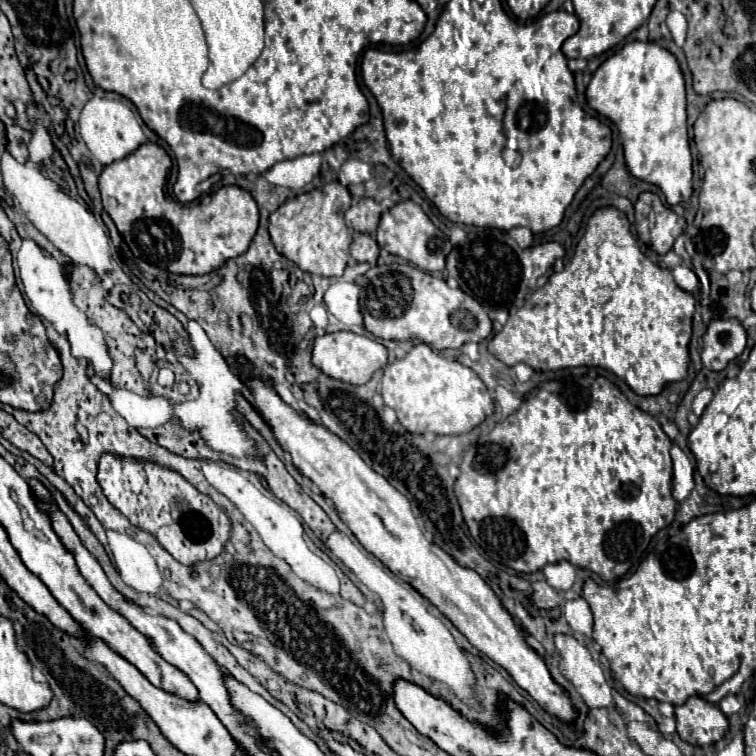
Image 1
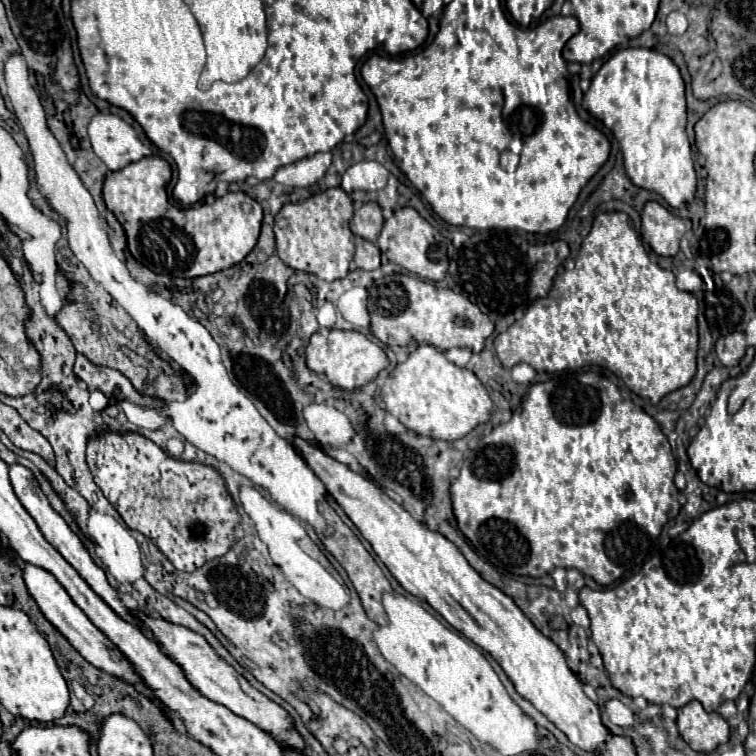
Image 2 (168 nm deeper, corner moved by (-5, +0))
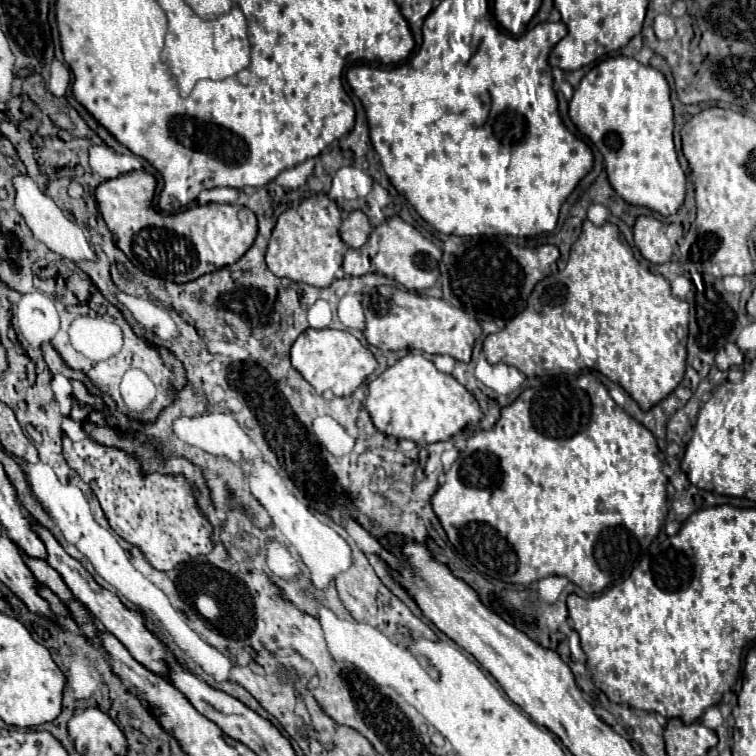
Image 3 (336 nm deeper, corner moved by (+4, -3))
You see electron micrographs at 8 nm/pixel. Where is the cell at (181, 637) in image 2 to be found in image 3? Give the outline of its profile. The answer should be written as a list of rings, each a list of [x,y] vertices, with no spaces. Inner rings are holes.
[[[32,521],[32,529],[36,529],[36,535],[44,541],[44,545],[46,545],[46,549],[48,549],[46,563],[48,563],[54,571],[60,573],[60,577],[64,579],[64,583],[68,585],[68,589],[72,591],[72,595],[104,625],[106,631],[110,631],[110,633],[130,651],[130,655],[132,655],[136,661],[140,661],[144,667],[152,669],[154,673],[160,673],[162,677],[168,679],[168,675],[166,675],[166,673],[168,673],[166,663],[172,661],[172,655],[166,651],[166,647],[162,645],[162,641],[156,639],[156,637],[146,629],[142,615],[140,615],[138,611],[126,609],[126,607],[120,603],[120,599],[118,599],[112,591],[100,587],[100,585],[94,581],[94,577],[82,567],[82,563],[76,561],[76,559],[72,559],[72,557],[62,549],[62,545],[52,537],[52,533],[48,533],[48,529],[44,529],[42,525],[36,525],[36,521]]]

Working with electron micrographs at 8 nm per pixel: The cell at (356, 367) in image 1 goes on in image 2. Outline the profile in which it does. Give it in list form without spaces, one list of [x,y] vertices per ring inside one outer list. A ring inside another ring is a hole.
[[[321,328],[319,332],[311,336],[307,344],[307,366],[319,374],[325,374],[333,386],[355,390],[375,380],[377,374],[389,366],[389,358],[383,348],[379,348],[375,342],[371,342],[361,332]]]

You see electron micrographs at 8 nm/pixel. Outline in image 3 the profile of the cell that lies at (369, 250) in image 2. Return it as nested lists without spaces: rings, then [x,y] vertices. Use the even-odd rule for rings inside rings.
[[[348,249],[344,255],[342,269],[348,277],[360,277],[360,275],[370,273],[372,265],[370,265],[366,249]]]

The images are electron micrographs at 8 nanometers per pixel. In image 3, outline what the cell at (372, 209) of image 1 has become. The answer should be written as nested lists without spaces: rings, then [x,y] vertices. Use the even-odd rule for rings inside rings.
[[[352,211],[340,225],[340,237],[352,249],[360,249],[368,241],[370,233],[372,225],[362,211]]]

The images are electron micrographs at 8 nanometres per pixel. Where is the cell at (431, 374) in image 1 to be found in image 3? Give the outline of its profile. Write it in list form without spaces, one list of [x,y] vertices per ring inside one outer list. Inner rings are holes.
[[[408,353],[388,367],[380,377],[370,381],[364,403],[374,427],[396,439],[412,439],[418,445],[446,441],[460,433],[468,423],[480,421],[478,401],[452,375],[440,373],[424,355]]]

